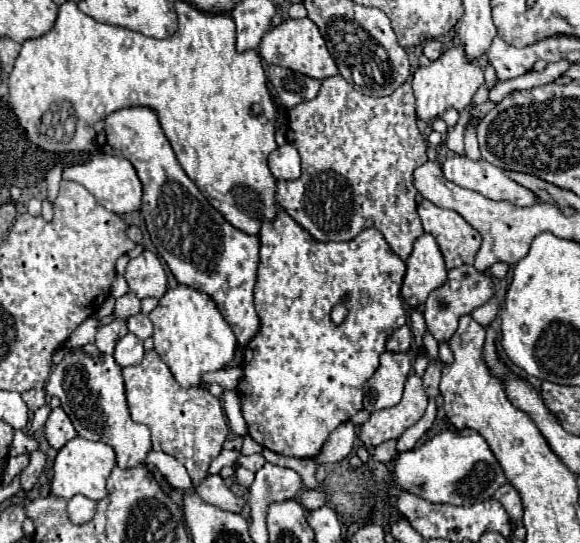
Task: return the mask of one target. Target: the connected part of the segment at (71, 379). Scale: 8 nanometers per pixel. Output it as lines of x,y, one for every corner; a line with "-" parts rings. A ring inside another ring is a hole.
67,354
61,364
53,366
45,390
49,396
57,396
61,400
61,408
71,418
81,438
103,440
115,450
119,468
125,470
145,462
147,454
151,452
149,428
131,420
121,366
113,360
113,356
103,354
99,358
91,358
87,354

